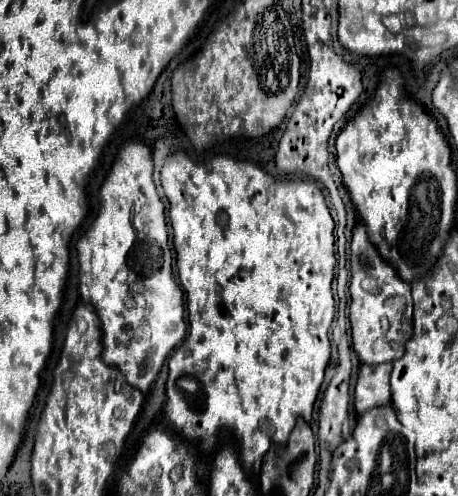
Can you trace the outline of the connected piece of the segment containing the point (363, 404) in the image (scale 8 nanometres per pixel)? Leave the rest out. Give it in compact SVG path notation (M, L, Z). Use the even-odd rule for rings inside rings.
M362 364L358 370L356 390L354 390L354 408L356 414L362 414L374 406L390 402L390 364L380 364L378 368Z

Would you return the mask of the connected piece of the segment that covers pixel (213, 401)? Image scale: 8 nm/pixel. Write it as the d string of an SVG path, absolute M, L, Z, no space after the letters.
M174 152L166 158L162 172L160 172L164 194L170 202L170 220L174 230L174 248L176 248L176 264L178 264L178 278L180 286L186 292L186 304L188 304L188 332L184 342L176 348L176 354L170 356L168 368L170 376L166 382L166 420L170 426L180 434L186 436L186 440L194 440L194 444L202 444L202 452L206 452L206 458L214 452L214 434L220 434L222 430L232 432L234 440L238 442L238 452L242 456L242 466L248 474L258 474L262 456L270 448L272 442L284 442L288 440L294 420L302 416L304 420L310 420L312 406L316 402L324 370L328 366L330 358L330 340L328 332L334 320L334 298L332 298L332 278L334 278L334 220L330 216L330 210L326 206L324 194L314 182L304 180L282 180L268 172L264 172L260 166L236 160L232 156L216 156L210 160L210 164L196 164L190 160L186 152Z

